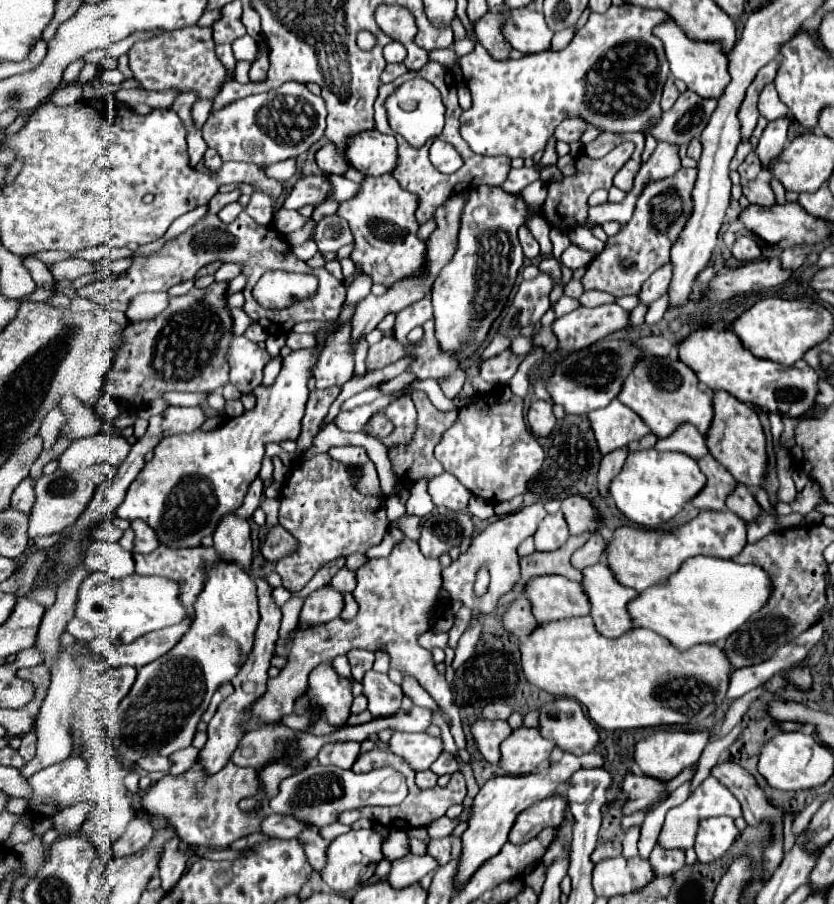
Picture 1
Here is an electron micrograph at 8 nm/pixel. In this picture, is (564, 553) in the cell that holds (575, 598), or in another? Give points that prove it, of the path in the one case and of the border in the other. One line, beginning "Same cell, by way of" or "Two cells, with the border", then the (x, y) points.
Two cells, with the border (524, 595), (524, 586), (526, 586), (527, 581), (532, 578), (538, 578), (538, 576), (562, 575), (571, 581), (581, 582)

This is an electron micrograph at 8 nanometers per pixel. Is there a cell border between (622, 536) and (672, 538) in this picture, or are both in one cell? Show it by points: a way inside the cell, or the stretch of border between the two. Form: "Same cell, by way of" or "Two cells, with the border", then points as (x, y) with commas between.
Same cell, by way of (647, 536)

